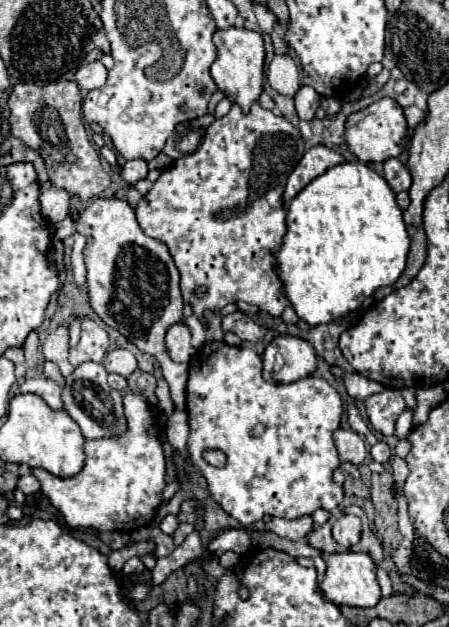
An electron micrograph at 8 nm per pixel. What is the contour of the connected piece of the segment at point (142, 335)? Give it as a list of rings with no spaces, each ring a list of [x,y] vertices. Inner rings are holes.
[[[96,199],[86,211],[80,213],[78,223],[70,217],[56,223],[52,235],[64,239],[72,233],[82,233],[86,237],[84,263],[86,263],[86,299],[94,313],[112,329],[120,331],[130,343],[134,343],[142,353],[152,355],[162,369],[164,379],[170,385],[170,395],[174,401],[174,413],[168,419],[166,437],[170,445],[188,457],[188,413],[184,409],[184,387],[188,377],[188,363],[174,363],[164,347],[164,335],[170,325],[184,321],[190,331],[194,345],[206,343],[206,329],[196,317],[184,319],[182,295],[180,295],[180,273],[168,253],[168,247],[152,237],[148,237],[138,221],[134,209],[126,199]]]

